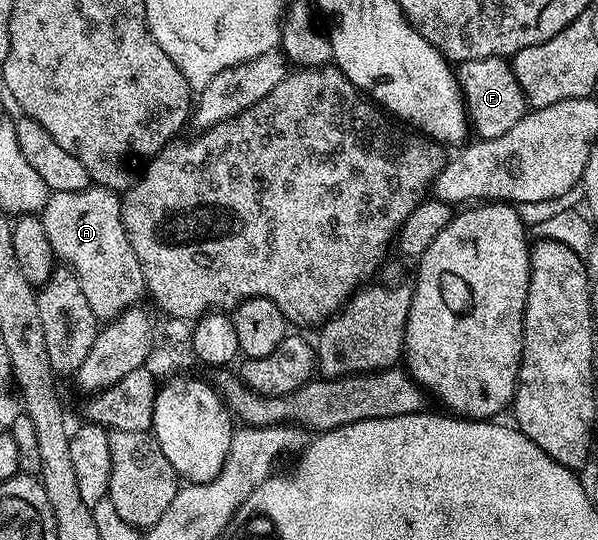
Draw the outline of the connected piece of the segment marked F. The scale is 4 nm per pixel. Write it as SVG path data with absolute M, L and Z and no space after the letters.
M505 57L465 60L459 65L458 79L471 131L481 140L505 134L529 111L530 105L524 99L524 91L518 86L512 65Z

